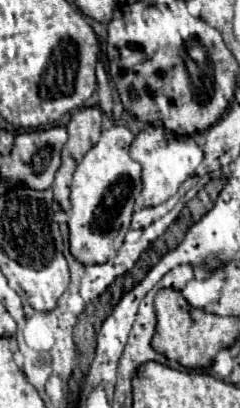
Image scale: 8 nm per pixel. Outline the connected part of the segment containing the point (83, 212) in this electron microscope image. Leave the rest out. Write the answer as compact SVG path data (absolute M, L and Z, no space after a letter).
M125 126L101 132L99 142L79 162L71 184L69 248L81 264L103 264L115 258L131 224L135 198L143 190L141 164L129 156L133 134Z

